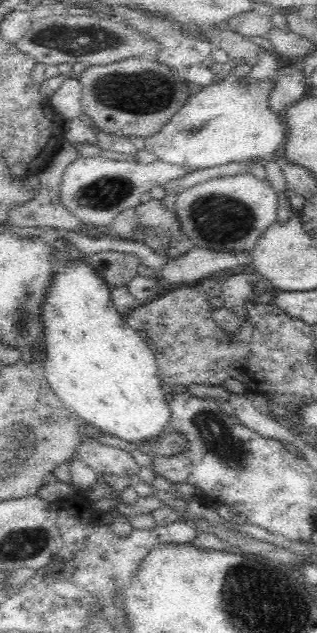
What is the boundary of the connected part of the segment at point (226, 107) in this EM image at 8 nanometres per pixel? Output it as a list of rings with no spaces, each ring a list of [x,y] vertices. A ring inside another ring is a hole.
[[[229,73],[222,82],[203,87],[199,94],[187,100],[187,104],[184,104],[159,132],[144,138],[144,149],[155,155],[157,161],[189,171],[252,157],[264,158],[270,160],[270,164],[265,168],[273,190],[287,194],[282,162],[271,161],[272,152],[281,148],[286,138],[282,113],[275,114],[267,108],[268,96],[273,86],[270,82],[257,82],[249,77],[252,84],[243,87],[238,83],[242,79],[236,79]]]

